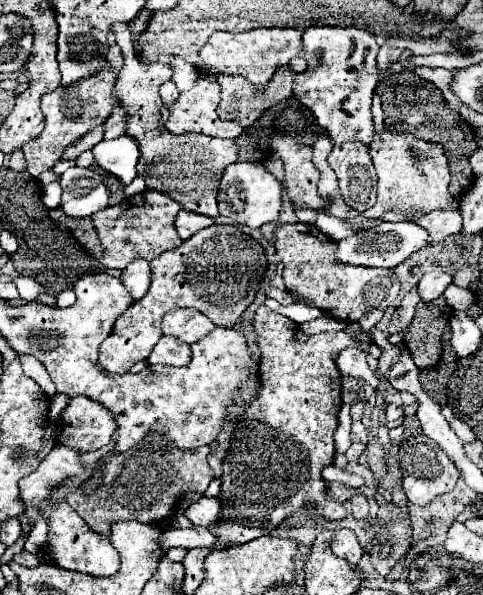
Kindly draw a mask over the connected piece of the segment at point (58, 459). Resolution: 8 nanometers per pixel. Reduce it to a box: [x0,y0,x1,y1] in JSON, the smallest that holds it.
[20,447,84,513]

